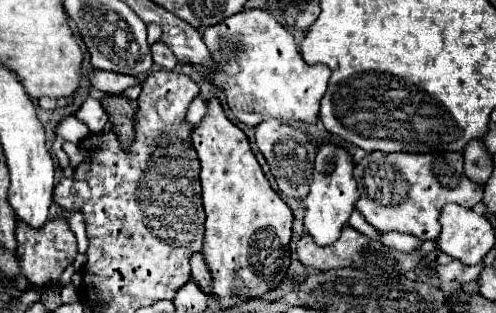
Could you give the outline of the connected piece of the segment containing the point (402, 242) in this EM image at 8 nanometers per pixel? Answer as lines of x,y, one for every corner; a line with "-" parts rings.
381,232
379,242
383,242
389,248
401,250
401,252
413,252
415,248
419,248
423,244
421,240
417,240
409,234
401,234
401,232

